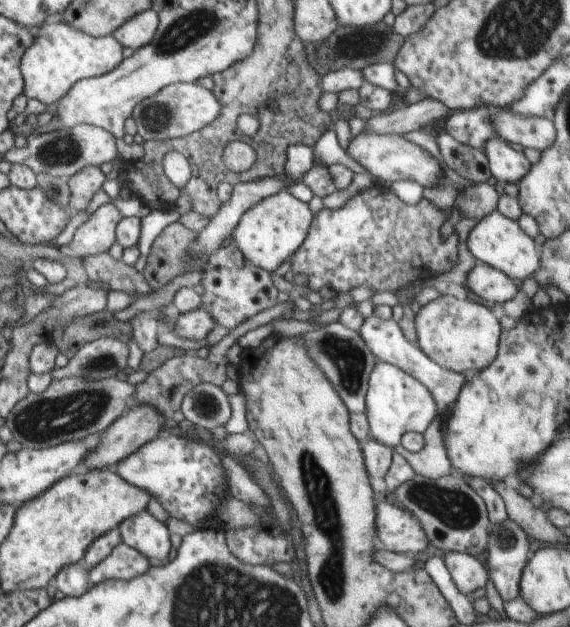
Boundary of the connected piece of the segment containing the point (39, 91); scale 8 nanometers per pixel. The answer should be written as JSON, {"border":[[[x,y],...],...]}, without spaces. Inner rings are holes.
{"border":[[[61,19],[50,20],[36,29],[35,43],[27,50],[23,58],[22,70],[26,81],[23,94],[27,99],[41,101],[51,106],[64,99],[67,92],[82,79],[99,77],[115,71],[123,60],[123,48],[117,37],[89,36],[88,33],[65,24]]]}

